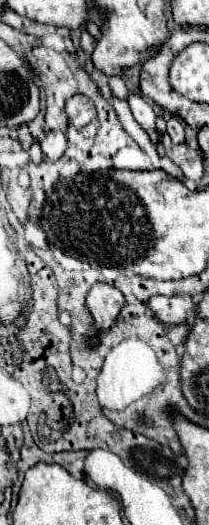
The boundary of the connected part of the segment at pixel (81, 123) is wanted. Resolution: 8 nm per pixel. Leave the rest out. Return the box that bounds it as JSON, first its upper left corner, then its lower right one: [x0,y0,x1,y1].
[65,95,95,129]

